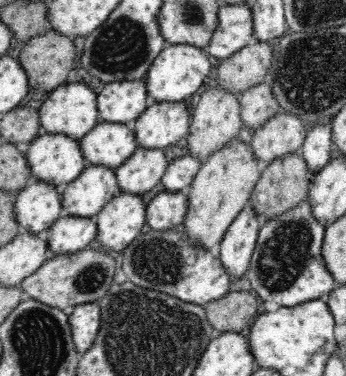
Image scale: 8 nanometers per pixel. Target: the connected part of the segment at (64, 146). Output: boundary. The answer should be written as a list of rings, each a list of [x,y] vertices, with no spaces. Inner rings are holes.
[[[41,132],[25,148],[25,155],[32,172],[32,180],[42,180],[57,188],[75,180],[86,166],[80,141],[64,134]]]

